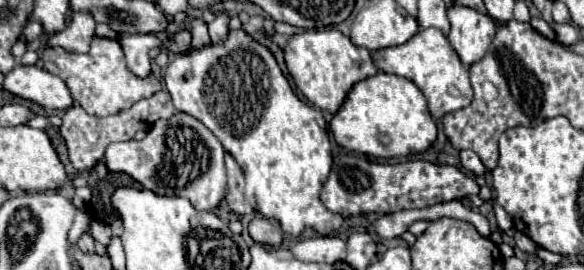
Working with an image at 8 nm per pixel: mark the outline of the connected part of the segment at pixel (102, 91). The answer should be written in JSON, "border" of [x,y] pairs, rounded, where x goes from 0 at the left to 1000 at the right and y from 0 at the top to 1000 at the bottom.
{"border":[[[159,137],[156,181],[149,196],[122,196],[108,174],[77,174],[70,211],[77,256],[115,307],[125,374],[135,381],[149,419],[159,419],[166,433],[183,433],[214,411],[238,367],[259,359],[262,344],[276,337],[276,307],[265,285],[265,270],[252,285],[235,285],[217,256],[211,181],[197,144]]]}

